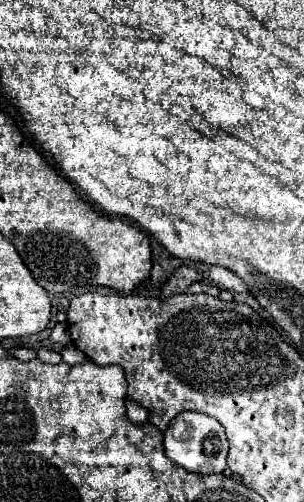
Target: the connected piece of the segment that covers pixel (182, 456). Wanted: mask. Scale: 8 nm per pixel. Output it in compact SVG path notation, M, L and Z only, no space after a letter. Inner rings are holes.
M186 411L176 415L168 431L164 433L164 453L168 459L172 459L176 465L184 467L190 473L198 473L198 475L222 473L226 469L228 439L224 435L224 427L216 419Z

